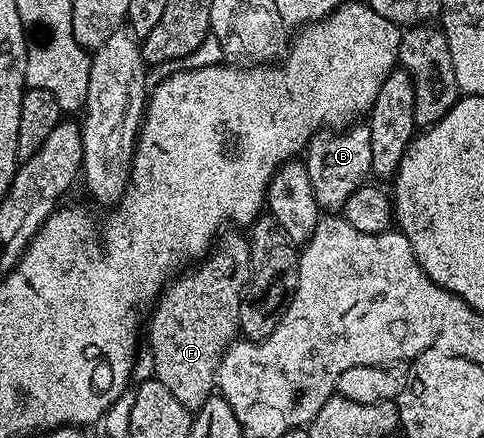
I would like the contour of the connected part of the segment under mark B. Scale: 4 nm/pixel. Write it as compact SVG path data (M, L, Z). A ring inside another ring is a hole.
M357 122L343 130L321 130L308 141L306 163L310 174L310 186L314 186L314 198L325 213L343 209L346 198L354 194L369 179L370 130L367 123Z

